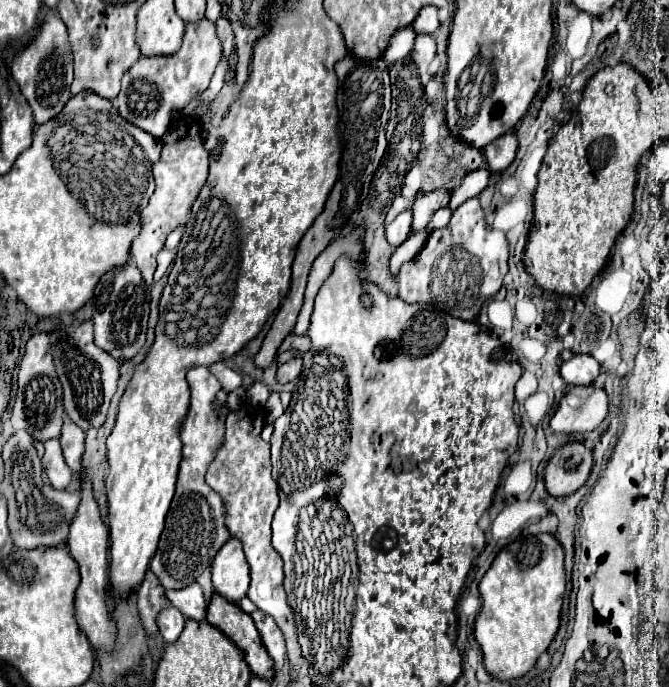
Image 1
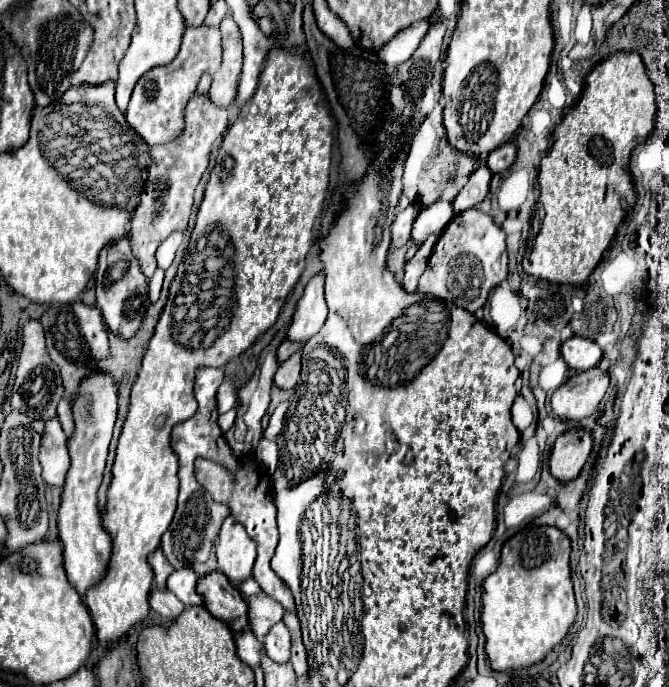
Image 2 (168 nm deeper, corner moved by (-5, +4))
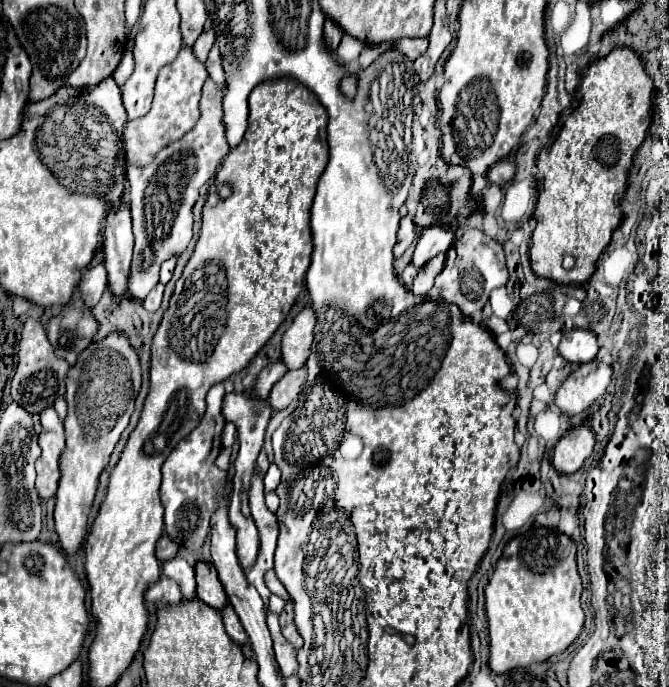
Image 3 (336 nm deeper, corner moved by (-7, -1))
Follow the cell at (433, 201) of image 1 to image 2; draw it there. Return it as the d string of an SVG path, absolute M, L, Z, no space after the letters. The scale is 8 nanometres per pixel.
M442 199L436 201L436 203L432 203L430 207L422 209L420 215L416 217L414 229L412 229L412 241L414 241L414 245L422 247L430 235L440 237L452 217L454 217L452 203L442 201Z

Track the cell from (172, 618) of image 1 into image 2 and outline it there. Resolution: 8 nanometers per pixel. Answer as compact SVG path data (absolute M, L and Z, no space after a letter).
M152 589L150 593L150 607L166 621L172 621L176 619L182 611L184 611L184 605L182 601L170 591L170 589Z

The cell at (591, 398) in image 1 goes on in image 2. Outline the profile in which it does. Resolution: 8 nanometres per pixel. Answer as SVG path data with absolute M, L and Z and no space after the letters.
M592 367L578 371L552 395L552 411L560 419L584 419L590 417L608 389L608 373Z

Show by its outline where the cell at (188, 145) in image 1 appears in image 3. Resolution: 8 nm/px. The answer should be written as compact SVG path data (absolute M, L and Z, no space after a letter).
M208 78L202 88L200 120L178 142L166 146L150 166L138 168L128 164L128 204L132 210L134 226L134 258L132 278L128 292L136 300L144 300L148 292L158 284L160 264L180 254L192 238L192 208L198 200L198 188L216 176L220 162L228 156L230 146L226 140L226 126L222 120L224 92Z

